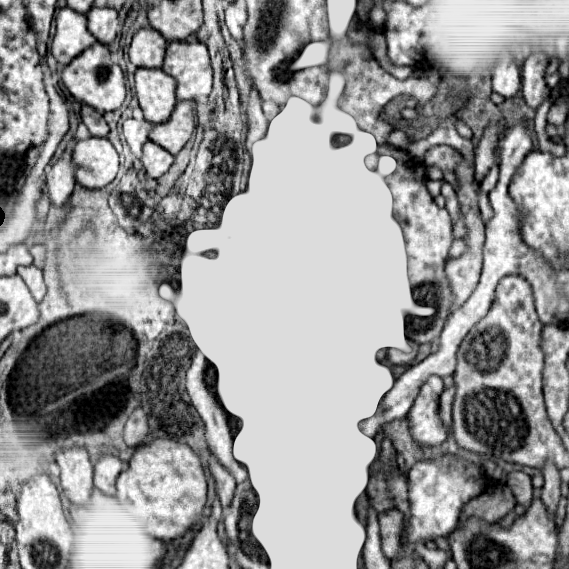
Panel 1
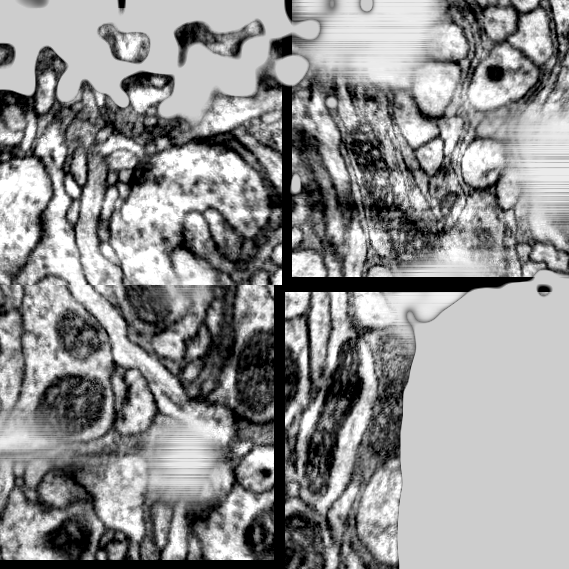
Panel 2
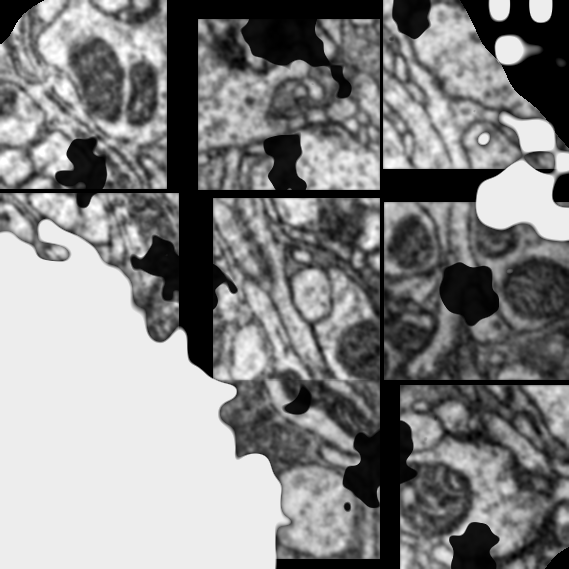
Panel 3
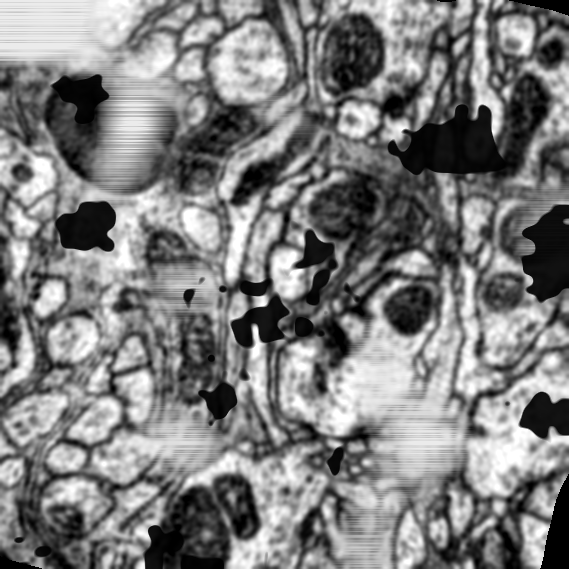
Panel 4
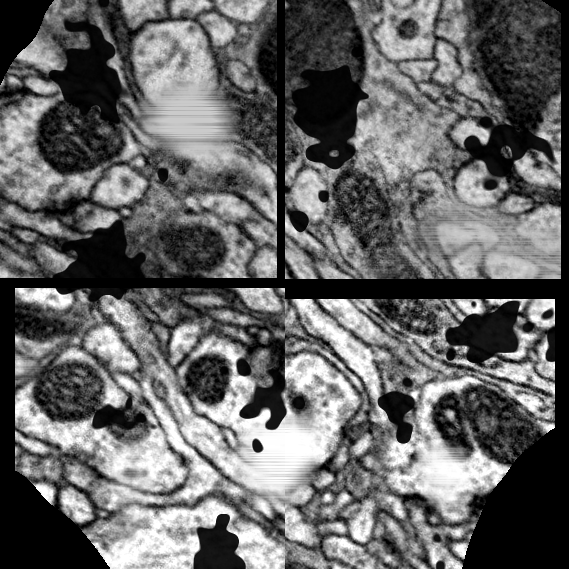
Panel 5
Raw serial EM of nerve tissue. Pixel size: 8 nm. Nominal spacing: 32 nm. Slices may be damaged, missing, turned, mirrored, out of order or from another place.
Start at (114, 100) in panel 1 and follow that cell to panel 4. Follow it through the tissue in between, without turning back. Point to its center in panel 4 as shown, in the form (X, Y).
(34, 415)

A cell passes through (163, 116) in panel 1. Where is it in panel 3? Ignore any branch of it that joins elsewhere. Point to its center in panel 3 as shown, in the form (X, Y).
(54, 200)

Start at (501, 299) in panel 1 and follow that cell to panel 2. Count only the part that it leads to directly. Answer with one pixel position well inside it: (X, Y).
(65, 397)

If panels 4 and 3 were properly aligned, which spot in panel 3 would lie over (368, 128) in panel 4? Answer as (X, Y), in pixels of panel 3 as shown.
(422, 421)

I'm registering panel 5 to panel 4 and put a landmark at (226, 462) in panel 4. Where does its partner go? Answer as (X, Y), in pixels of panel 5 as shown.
(436, 389)

